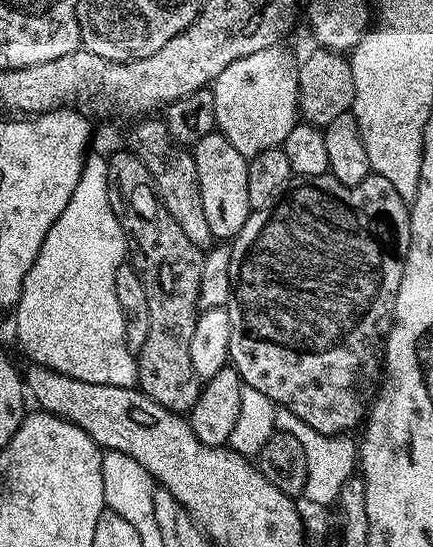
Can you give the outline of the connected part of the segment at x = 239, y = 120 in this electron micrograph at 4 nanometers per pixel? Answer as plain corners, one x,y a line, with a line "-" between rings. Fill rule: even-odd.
281,49
257,50
257,54
225,66
213,82
215,127
242,156
250,158
261,150
280,147
289,138
289,130
300,123
299,69

